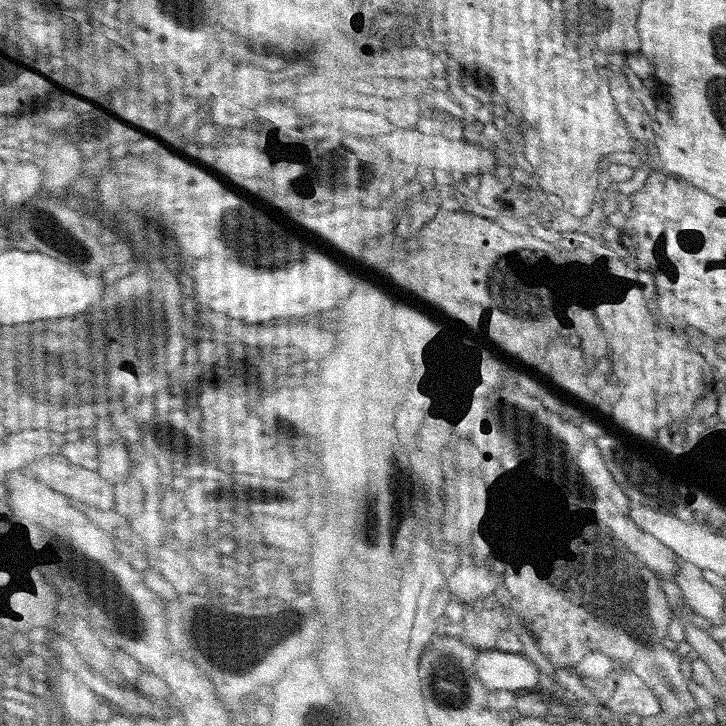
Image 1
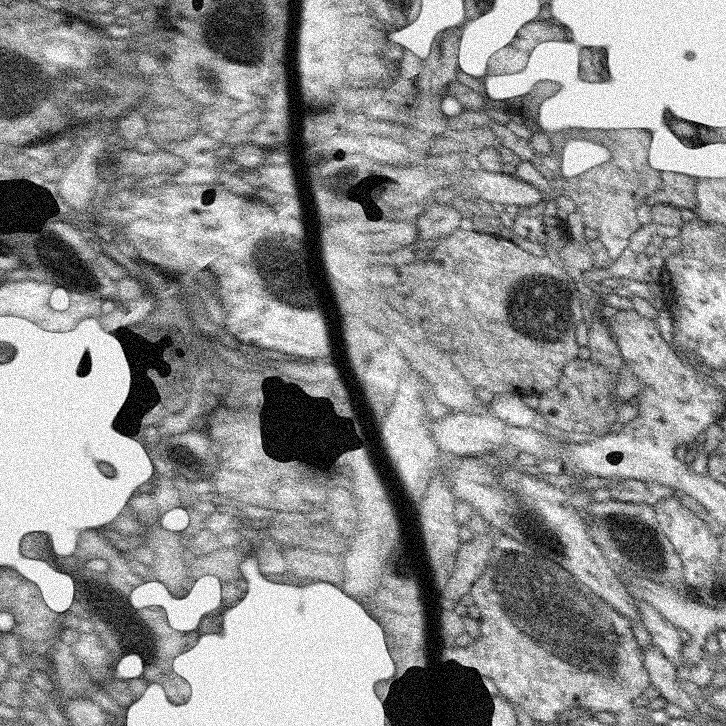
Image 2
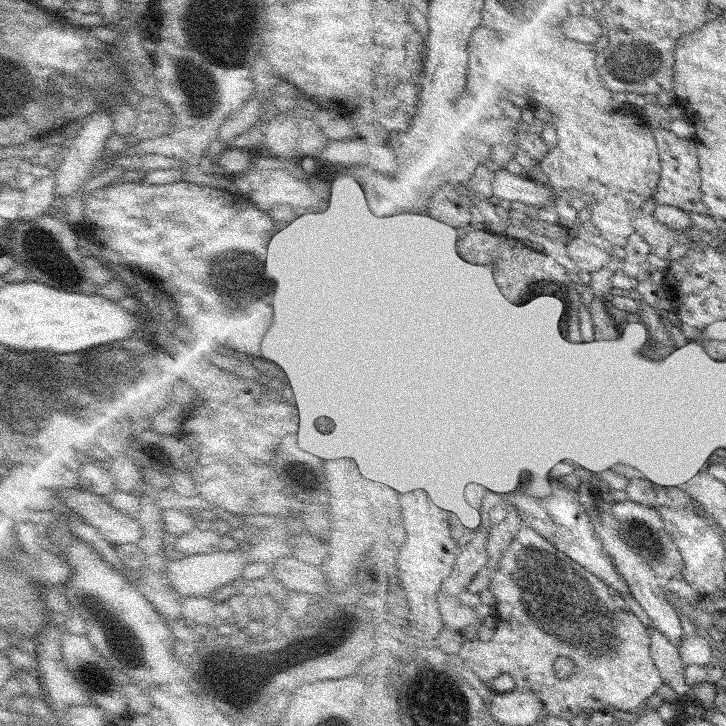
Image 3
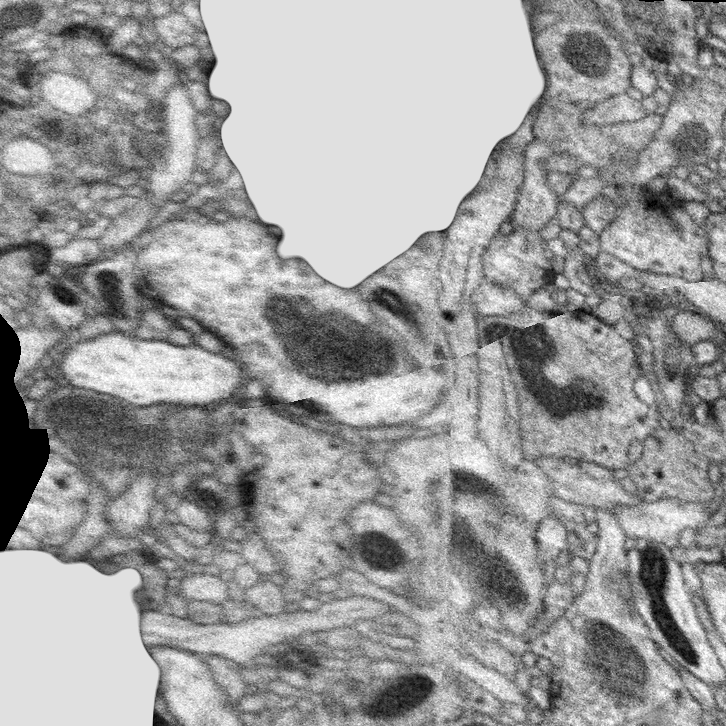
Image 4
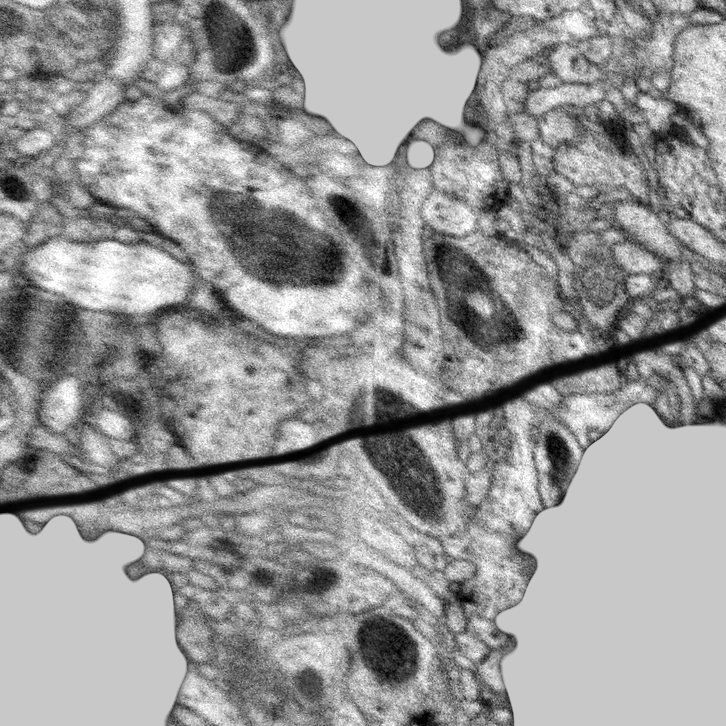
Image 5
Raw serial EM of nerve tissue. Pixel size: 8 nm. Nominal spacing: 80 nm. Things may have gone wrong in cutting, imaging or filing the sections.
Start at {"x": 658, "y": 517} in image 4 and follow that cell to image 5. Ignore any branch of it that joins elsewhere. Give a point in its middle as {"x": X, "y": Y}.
{"x": 607, "y": 413}

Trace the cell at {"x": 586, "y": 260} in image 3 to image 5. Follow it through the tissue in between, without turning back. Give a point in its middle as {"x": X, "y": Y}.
{"x": 635, "y": 260}

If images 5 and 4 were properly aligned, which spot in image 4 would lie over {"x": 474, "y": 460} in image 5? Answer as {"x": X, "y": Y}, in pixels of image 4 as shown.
{"x": 564, "y": 567}

